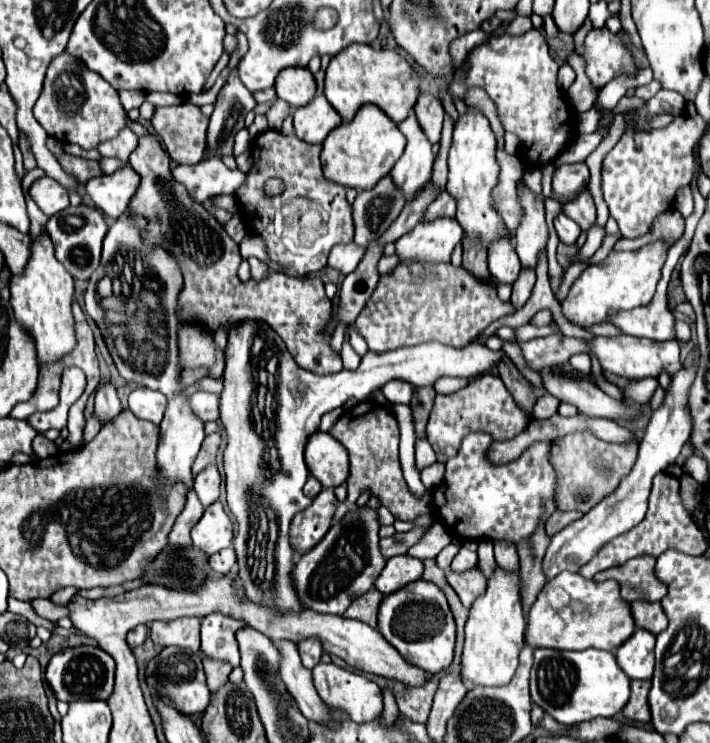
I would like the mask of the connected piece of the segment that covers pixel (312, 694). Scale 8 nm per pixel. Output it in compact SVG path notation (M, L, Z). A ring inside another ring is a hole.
M290 640L278 642L278 650L282 654L280 660L280 676L292 694L292 698L298 702L298 708L310 722L328 722L328 724L340 724L332 718L330 708L322 702L318 696L314 682L312 682L312 672L302 666L296 644Z

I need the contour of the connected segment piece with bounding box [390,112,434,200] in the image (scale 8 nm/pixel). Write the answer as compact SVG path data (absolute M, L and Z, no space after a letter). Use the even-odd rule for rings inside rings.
M414 112L408 114L408 118L398 124L398 128L406 136L408 144L390 174L398 184L398 188L410 200L430 180L434 154L432 154L432 144L428 142L424 130L420 130Z

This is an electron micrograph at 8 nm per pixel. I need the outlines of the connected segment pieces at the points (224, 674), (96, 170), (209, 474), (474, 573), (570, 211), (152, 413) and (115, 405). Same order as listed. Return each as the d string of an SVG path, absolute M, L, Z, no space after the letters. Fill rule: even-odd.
M200 654L200 658L202 658L202 664L204 664L206 678L208 678L208 688L214 692L228 680L228 674L232 672L232 666L228 666L228 662L204 658L204 654Z
M62 154L58 158L60 166L64 166L64 170L68 170L68 174L72 174L74 178L78 178L78 182L82 186L86 186L86 182L90 178L96 178L102 174L100 170L100 164L96 160L86 160L86 158L76 158L76 156L68 156L68 154Z
M208 466L206 470L202 470L196 478L194 478L194 490L200 498L200 502L204 506L210 506L212 502L218 500L220 496L220 474L218 474L218 468L216 466Z
M478 566L470 568L466 572L452 572L452 570L444 570L444 572L446 572L448 584L456 590L456 594L460 596L460 600L466 608L486 590L486 576L482 574L482 570Z
M586 188L576 196L576 200L562 204L562 214L572 218L582 230L588 230L596 220L596 208L590 190Z
M136 388L130 394L128 404L136 418L160 424L164 410L166 410L166 396L156 390L150 390L150 388Z
M104 384L96 390L96 402L94 402L94 416L106 424L112 422L112 418L116 418L122 410L122 404L116 396L116 388L112 384Z

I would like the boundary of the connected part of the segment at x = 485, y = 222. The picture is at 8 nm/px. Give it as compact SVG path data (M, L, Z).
M468 106L466 114L460 114L454 124L452 134L452 146L448 152L448 184L446 190L458 200L458 212L456 220L464 228L468 236L478 236L484 244L484 248L490 246L492 240L504 238L510 232L504 226L504 220L492 206L492 188L498 184L498 162L496 162L496 138L490 130L490 124L486 116L474 108Z

